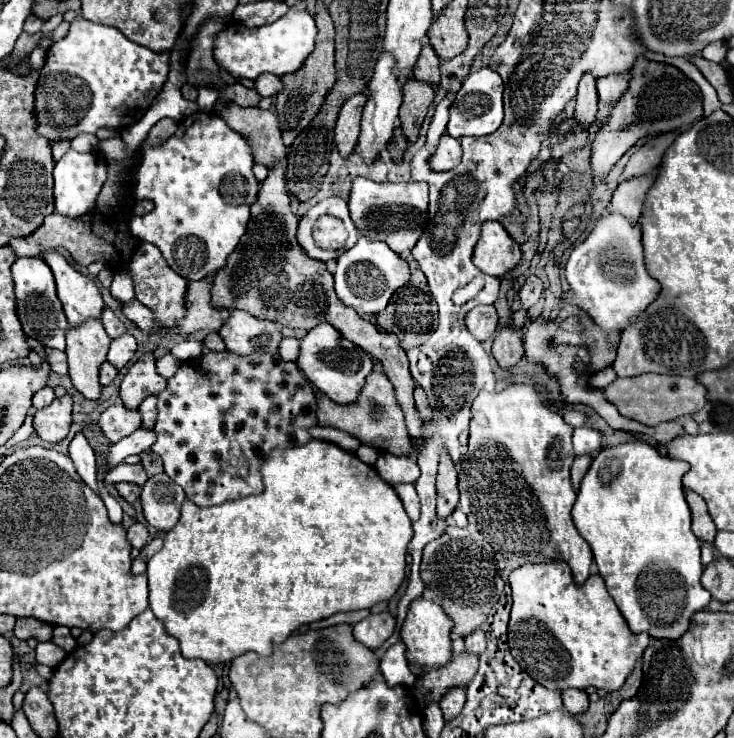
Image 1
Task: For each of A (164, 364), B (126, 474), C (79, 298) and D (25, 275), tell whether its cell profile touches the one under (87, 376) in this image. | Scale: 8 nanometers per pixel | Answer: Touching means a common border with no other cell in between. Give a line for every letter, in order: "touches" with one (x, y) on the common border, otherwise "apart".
A: apart
B: apart
C: touches (84, 320)
D: touches (64, 337)

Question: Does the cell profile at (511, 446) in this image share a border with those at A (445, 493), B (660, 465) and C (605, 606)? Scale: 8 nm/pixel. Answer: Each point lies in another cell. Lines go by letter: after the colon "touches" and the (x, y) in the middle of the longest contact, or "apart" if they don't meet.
A: touches (458, 487)
B: touches (577, 528)
C: touches (561, 560)

